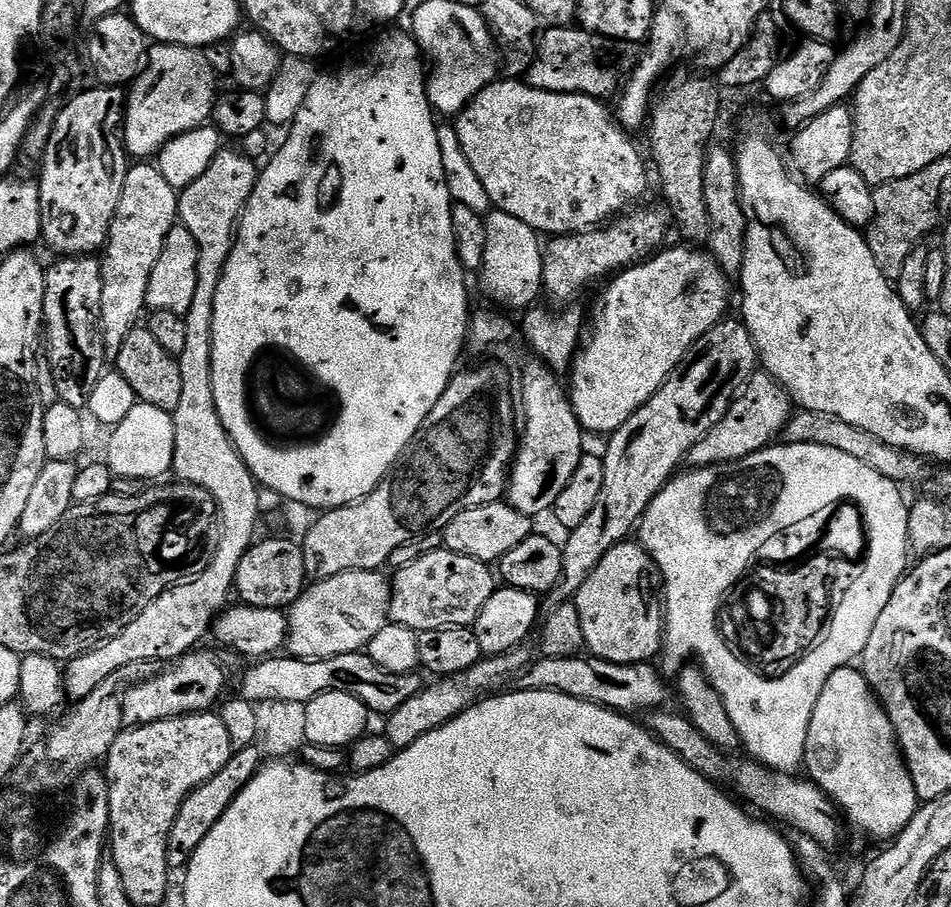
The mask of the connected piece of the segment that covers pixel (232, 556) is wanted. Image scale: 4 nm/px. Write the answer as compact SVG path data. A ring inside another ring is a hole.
M221 150L210 162L202 178L194 178L190 186L179 193L179 223L194 234L198 242L198 290L194 290L194 303L183 316L186 322L186 346L178 357L182 370L182 399L178 410L172 413L174 422L174 458L172 472L177 481L204 488L216 500L222 531L218 536L216 556L208 569L195 580L167 588L120 636L110 638L94 650L67 661L63 669L64 686L73 701L84 698L95 687L110 678L116 670L138 661L175 662L197 647L204 635L209 635L217 616L229 607L236 582L238 562L257 539L256 527L262 513L258 506L261 485L252 477L252 471L238 454L234 442L228 436L222 418L218 418L218 406L214 402L212 381L212 319L214 298L218 294L218 282L224 273L226 262L236 241L236 229L244 214L248 199L254 194L258 164L243 151Z

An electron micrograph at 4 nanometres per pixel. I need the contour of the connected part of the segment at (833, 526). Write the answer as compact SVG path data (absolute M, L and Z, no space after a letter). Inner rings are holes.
M780 442L729 464L712 464L708 468L692 468L687 471L681 471L668 481L667 486L653 498L652 505L638 525L638 543L655 560L658 576L662 581L663 671L679 673L696 652L700 659L697 660L699 667L704 669L714 690L718 690L722 706L726 706L726 714L730 714L730 722L734 722L734 730L740 735L743 751L748 751L745 753L751 759L773 768L775 772L795 773L796 767L799 769L804 762L806 734L810 730L810 718L814 714L814 706L818 706L822 686L830 682L830 674L834 674L834 670L849 667L855 661L852 660L855 656L856 659L863 657L866 642L870 642L870 634L874 630L874 622L878 622L882 610L886 608L886 602L890 602L890 594L894 594L894 590L909 571L909 505L906 500L904 504L900 497L901 489L893 480L882 478L882 474L870 470L870 466L862 466L858 458L850 458L850 454L842 454L842 450L830 450L830 446ZM732 607L736 607L732 620L740 625L737 628L724 628L720 632L716 619L720 612L724 616L730 615Z

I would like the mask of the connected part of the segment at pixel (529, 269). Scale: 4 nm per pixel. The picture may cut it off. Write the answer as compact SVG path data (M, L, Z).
M493 209L487 213L485 226L485 253L482 266L476 274L481 292L496 303L493 305L507 311L525 311L533 307L544 289L544 257L539 233L500 209Z

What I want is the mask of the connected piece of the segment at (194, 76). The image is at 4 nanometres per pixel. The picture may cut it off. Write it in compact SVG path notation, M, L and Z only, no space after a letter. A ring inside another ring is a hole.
M156 44L148 53L148 64L144 68L144 73L132 81L126 96L122 125L124 151L132 158L156 158L174 138L196 128L205 127L212 119L212 111L218 99L216 82L218 75L211 68L201 49L188 48L185 44Z

